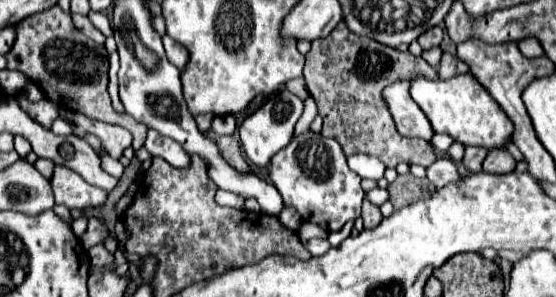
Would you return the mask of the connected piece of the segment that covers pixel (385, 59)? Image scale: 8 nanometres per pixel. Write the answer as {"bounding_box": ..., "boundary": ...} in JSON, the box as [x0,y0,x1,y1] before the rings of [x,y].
{"bounding_box":[303,22,437,168],"boundary":[[[339,22],[329,36],[311,42],[311,50],[305,56],[303,76],[309,94],[317,102],[319,116],[323,118],[321,134],[339,140],[347,156],[359,152],[369,154],[379,158],[387,168],[395,168],[399,162],[421,164],[429,168],[437,160],[429,142],[405,138],[397,132],[381,94],[383,88],[395,80],[413,80],[417,76],[437,80],[437,70],[431,68],[423,58],[379,44],[367,36],[355,36],[345,28],[343,22]]]}

